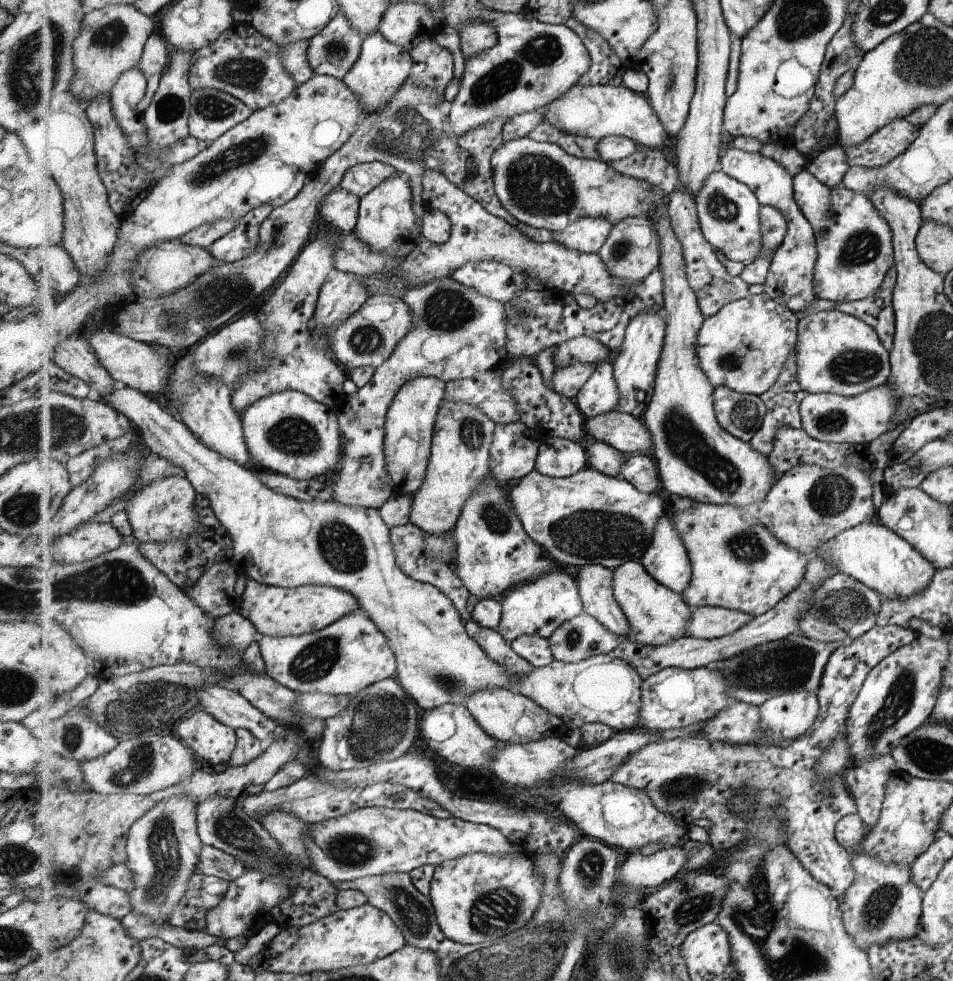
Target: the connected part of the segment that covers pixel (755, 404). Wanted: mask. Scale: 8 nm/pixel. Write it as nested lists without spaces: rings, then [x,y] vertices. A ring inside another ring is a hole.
[[[729,386],[715,391],[717,417],[727,432],[750,443],[763,426],[768,408],[759,395],[740,393]]]

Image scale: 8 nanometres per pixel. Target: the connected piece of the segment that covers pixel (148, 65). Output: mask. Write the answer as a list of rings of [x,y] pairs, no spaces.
[[[152,34],[144,48],[144,55],[139,64],[140,69],[148,77],[148,91],[138,106],[141,114],[144,114],[153,102],[153,98],[155,98],[157,90],[159,90],[159,82],[161,82],[165,74],[167,60],[170,60],[170,56],[170,51],[167,50],[165,42],[161,40],[161,36],[159,34]]]

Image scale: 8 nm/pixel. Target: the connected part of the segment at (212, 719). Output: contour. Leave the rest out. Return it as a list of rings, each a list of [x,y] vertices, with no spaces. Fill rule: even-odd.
[[[200,707],[178,723],[173,733],[193,748],[205,765],[229,763],[238,745],[237,731]]]

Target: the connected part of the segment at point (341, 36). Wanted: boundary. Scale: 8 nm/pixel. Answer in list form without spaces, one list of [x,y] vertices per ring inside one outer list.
[[[339,13],[317,36],[310,40],[309,66],[313,68],[315,75],[331,75],[339,80],[344,80],[360,59],[363,43],[363,37],[351,26],[347,16]]]

